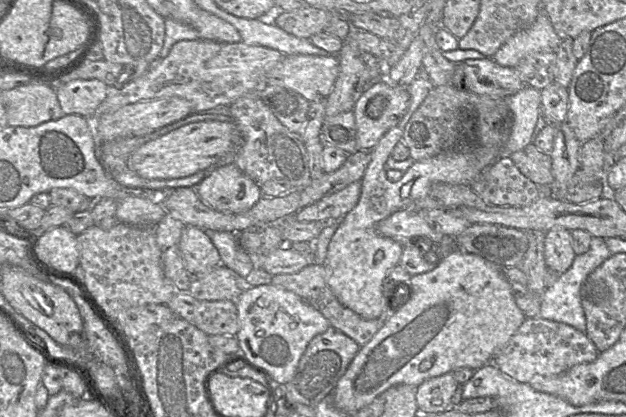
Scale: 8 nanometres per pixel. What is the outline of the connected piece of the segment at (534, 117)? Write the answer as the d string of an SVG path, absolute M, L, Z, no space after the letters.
M525 85L519 92L505 99L513 113L514 122L500 157L509 157L531 144L534 128L541 116L541 91L538 89Z

